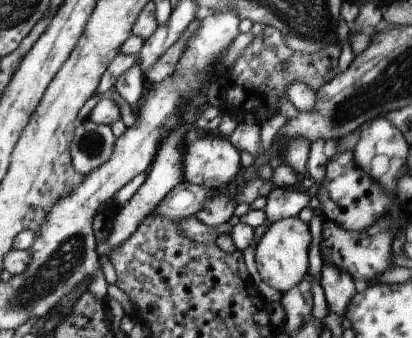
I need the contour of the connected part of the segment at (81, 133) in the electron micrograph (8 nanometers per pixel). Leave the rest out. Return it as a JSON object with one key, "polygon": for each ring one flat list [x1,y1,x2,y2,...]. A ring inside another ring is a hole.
{"polygon":[[85,119,76,126,70,143,72,165,78,173,88,175,106,161,110,161,116,137,109,125]]}

